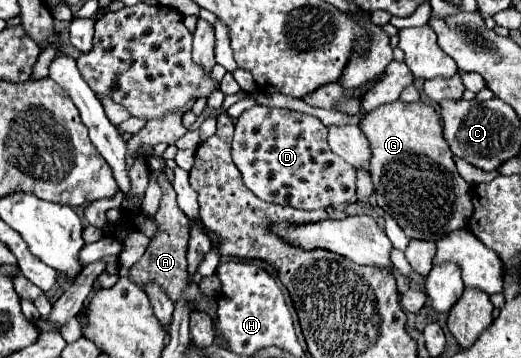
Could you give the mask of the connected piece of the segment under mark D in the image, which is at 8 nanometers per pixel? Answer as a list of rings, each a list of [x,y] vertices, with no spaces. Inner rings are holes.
[[[254,105],[236,119],[232,160],[238,165],[246,187],[262,201],[294,209],[340,207],[356,195],[354,167],[334,155],[326,143],[326,127],[318,117]]]

